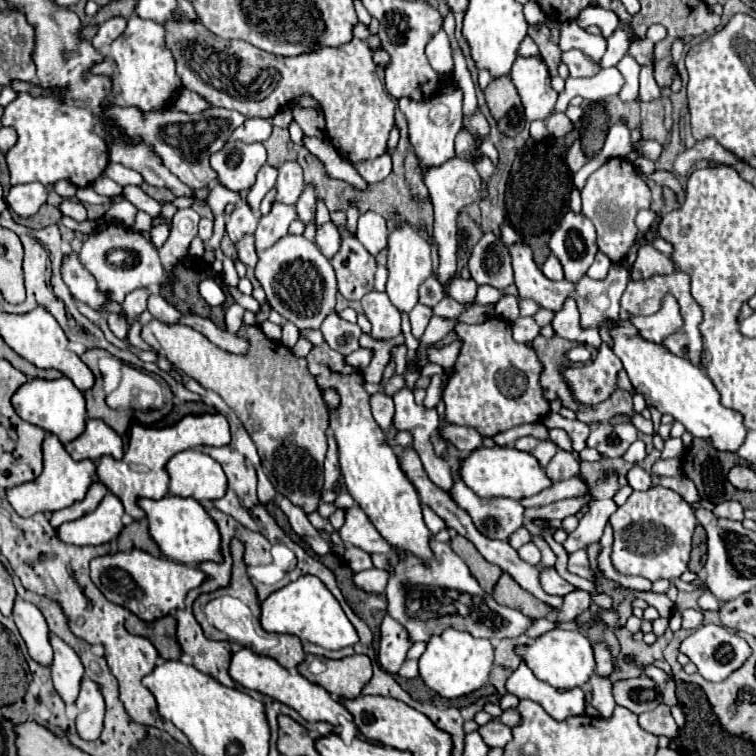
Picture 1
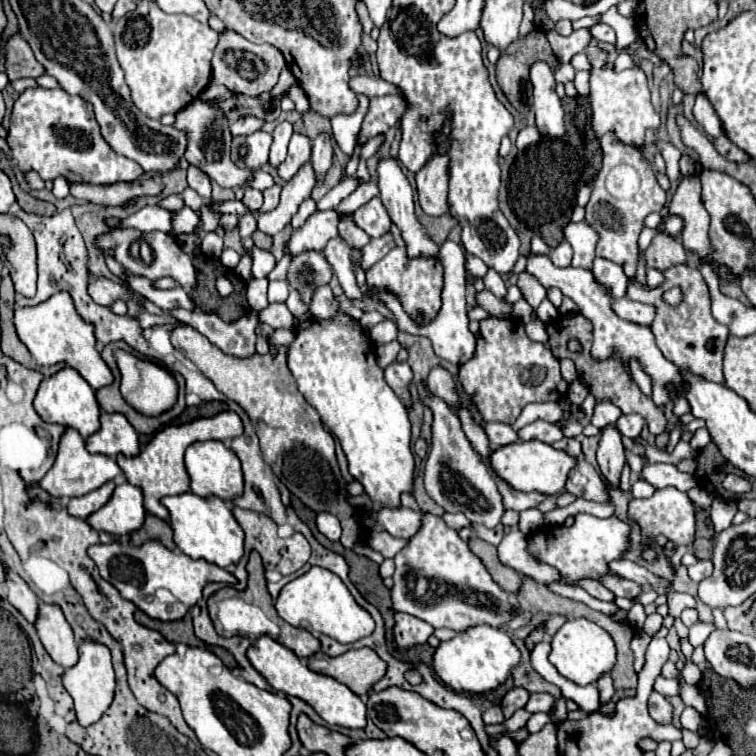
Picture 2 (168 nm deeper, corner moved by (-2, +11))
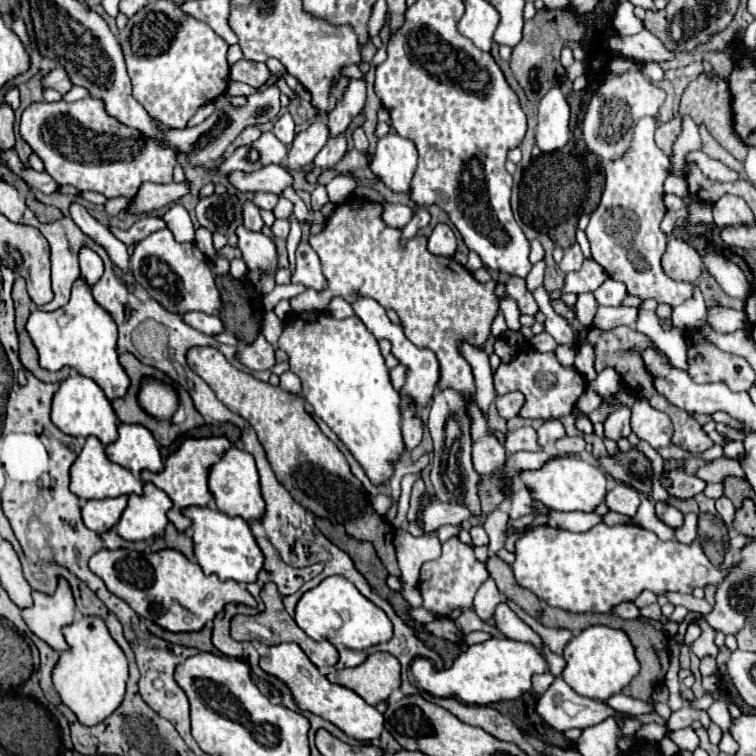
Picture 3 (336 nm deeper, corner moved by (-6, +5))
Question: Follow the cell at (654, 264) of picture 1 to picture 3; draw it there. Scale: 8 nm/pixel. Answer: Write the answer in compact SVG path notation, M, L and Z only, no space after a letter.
M669 237L661 265L663 271L675 281L693 283L701 275L701 257L683 239Z

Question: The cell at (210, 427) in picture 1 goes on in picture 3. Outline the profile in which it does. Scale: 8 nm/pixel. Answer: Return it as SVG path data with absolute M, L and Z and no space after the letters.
M225 435L221 437L203 437L203 439L193 439L193 437L187 437L179 449L175 453L171 453L167 459L165 459L165 467L163 471L159 473L153 473L153 471L141 471L139 477L147 483L153 483L155 487L163 489L169 499L173 501L173 507L167 511L167 519L179 529L179 531L185 531L191 521L187 517L181 515L181 509L183 507L189 507L189 505L209 505L211 501L211 493L207 489L207 473L209 473L209 467L223 455L223 451L227 451L231 447L229 439Z

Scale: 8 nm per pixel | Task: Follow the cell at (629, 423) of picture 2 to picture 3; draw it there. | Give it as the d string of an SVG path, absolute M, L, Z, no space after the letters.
M635 401L631 407L631 429L653 449L671 445L671 421L665 413L655 411L647 401Z

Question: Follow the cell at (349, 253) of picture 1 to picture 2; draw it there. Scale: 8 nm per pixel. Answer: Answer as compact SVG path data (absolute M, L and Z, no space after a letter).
M385 233L379 239L371 239L363 247L363 269L369 269L373 263L377 263L381 257L385 257L395 247L395 239L391 233Z

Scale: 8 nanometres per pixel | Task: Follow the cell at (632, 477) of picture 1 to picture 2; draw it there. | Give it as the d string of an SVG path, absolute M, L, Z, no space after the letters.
M653 463L653 465L645 465L641 471L643 479L649 481L653 487L663 489L663 487L675 487L679 491L689 491L691 487L697 485L695 475L691 473L683 473L679 471L675 465L667 465L667 463Z

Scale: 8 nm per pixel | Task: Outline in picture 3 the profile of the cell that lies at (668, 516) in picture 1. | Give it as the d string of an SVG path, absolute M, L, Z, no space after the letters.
M655 503L655 513L657 513L657 519L663 521L667 527L671 527L671 529L683 527L685 515L673 505L669 505L669 503Z

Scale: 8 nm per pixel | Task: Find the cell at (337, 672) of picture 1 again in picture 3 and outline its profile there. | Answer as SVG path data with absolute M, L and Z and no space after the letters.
M371 653L361 665L335 671L331 681L355 691L369 705L377 705L399 687L401 667L389 653Z

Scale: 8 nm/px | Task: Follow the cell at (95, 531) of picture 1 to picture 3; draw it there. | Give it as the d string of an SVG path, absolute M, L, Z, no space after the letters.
M151 483L143 485L143 495L129 495L127 507L115 525L115 531L125 541L145 541L163 535L171 499Z

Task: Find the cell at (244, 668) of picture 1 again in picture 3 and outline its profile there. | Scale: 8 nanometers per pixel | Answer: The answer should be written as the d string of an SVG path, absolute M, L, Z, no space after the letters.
M279 643L279 645L269 647L269 653L265 657L261 657L259 667L265 673L283 681L291 689L295 705L301 711L311 711L311 713L331 721L347 737L357 739L357 741L373 741L381 735L383 715L375 707L367 705L355 691L341 687L341 685L333 685L325 675L321 675L319 669L307 659L307 655L301 651L301 647L297 643Z

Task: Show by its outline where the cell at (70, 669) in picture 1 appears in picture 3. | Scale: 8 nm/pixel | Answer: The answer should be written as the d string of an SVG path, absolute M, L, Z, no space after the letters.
M63 579L59 581L55 595L43 595L39 591L33 591L33 607L23 609L21 613L29 629L51 649L55 649L57 653L69 649L63 627L75 621L75 603L71 589Z

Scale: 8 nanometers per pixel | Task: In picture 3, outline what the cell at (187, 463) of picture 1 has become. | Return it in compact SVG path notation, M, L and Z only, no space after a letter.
M231 447L223 453L223 457L211 465L209 469L209 491L213 495L213 501L219 511L231 515L231 517L243 517L243 519L261 519L263 515L263 499L259 491L259 475L255 469L253 457L237 447Z

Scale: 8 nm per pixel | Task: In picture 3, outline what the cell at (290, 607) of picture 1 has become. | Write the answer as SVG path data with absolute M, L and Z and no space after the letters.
M331 575L317 587L305 591L295 607L295 623L315 641L329 641L331 645L345 645L349 649L367 649L371 645L391 639L393 627L387 615L365 599L351 581Z

